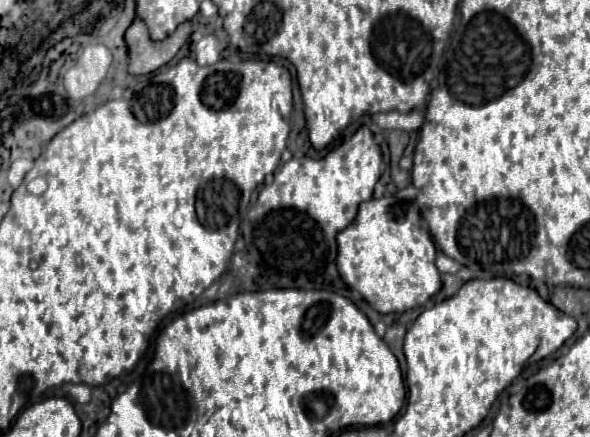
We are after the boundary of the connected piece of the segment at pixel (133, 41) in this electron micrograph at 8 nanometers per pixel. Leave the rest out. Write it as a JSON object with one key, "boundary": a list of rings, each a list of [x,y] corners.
{"boundary":[[[134,19],[128,31],[124,33],[124,41],[128,45],[128,55],[130,55],[130,73],[146,75],[160,69],[178,53],[178,49],[186,43],[190,33],[192,25],[184,21],[178,25],[174,35],[166,37],[164,41],[152,41],[146,25],[140,19]]]}

